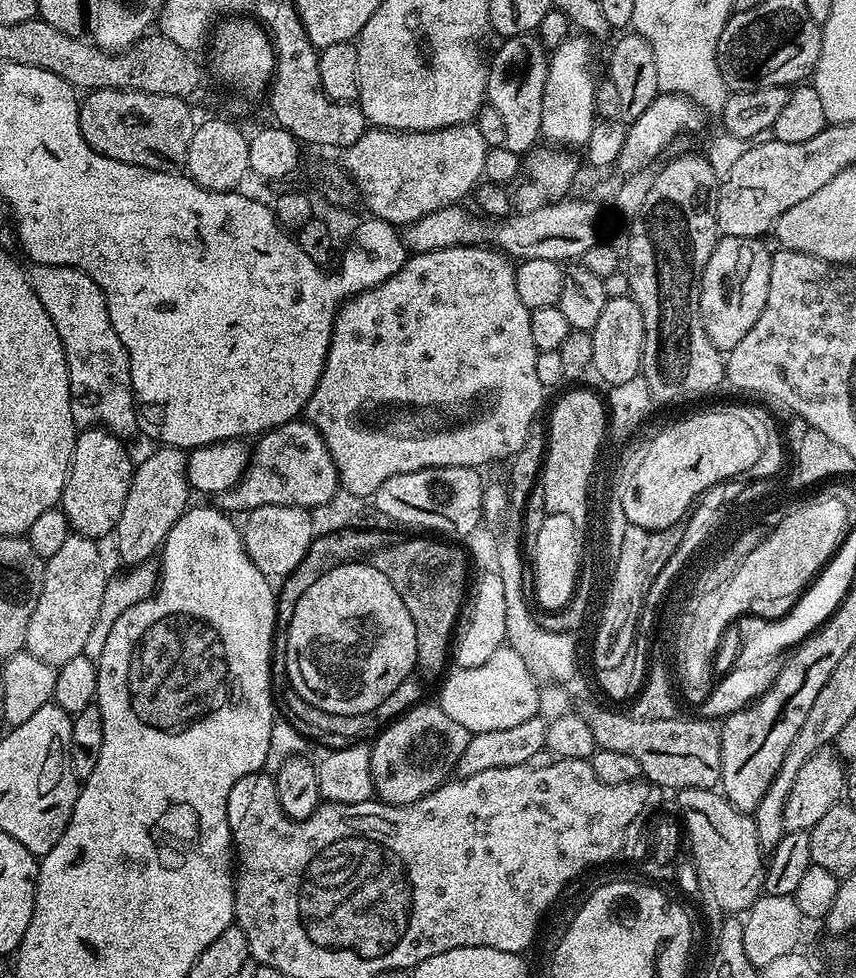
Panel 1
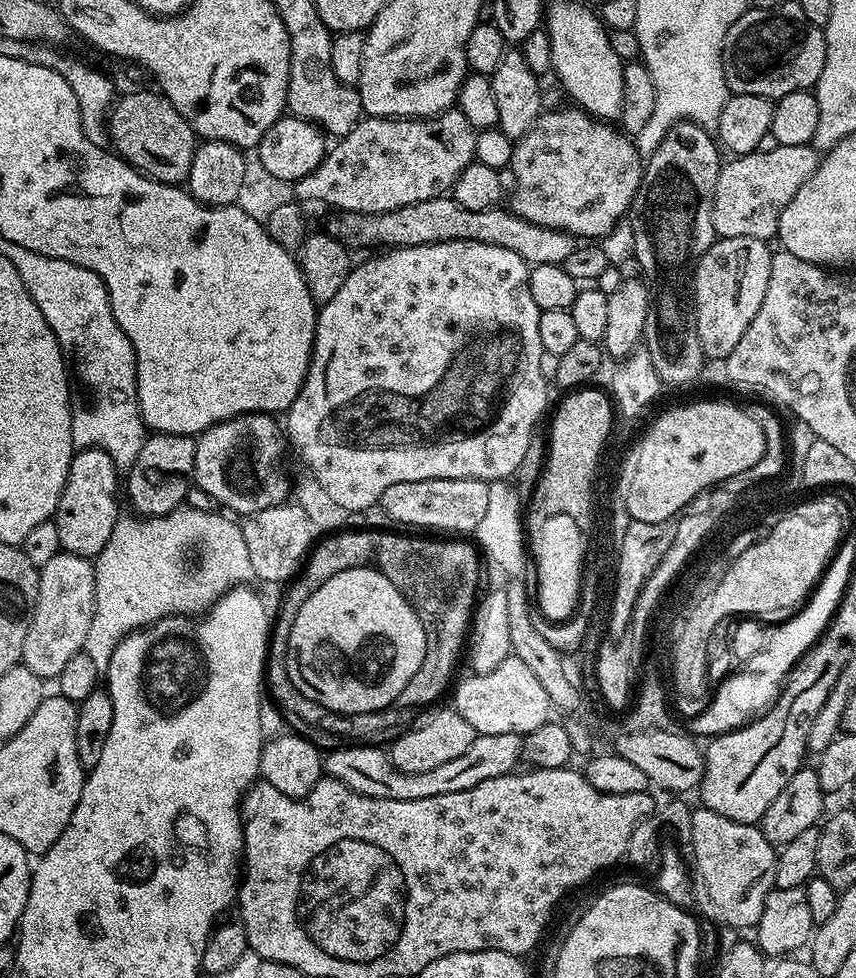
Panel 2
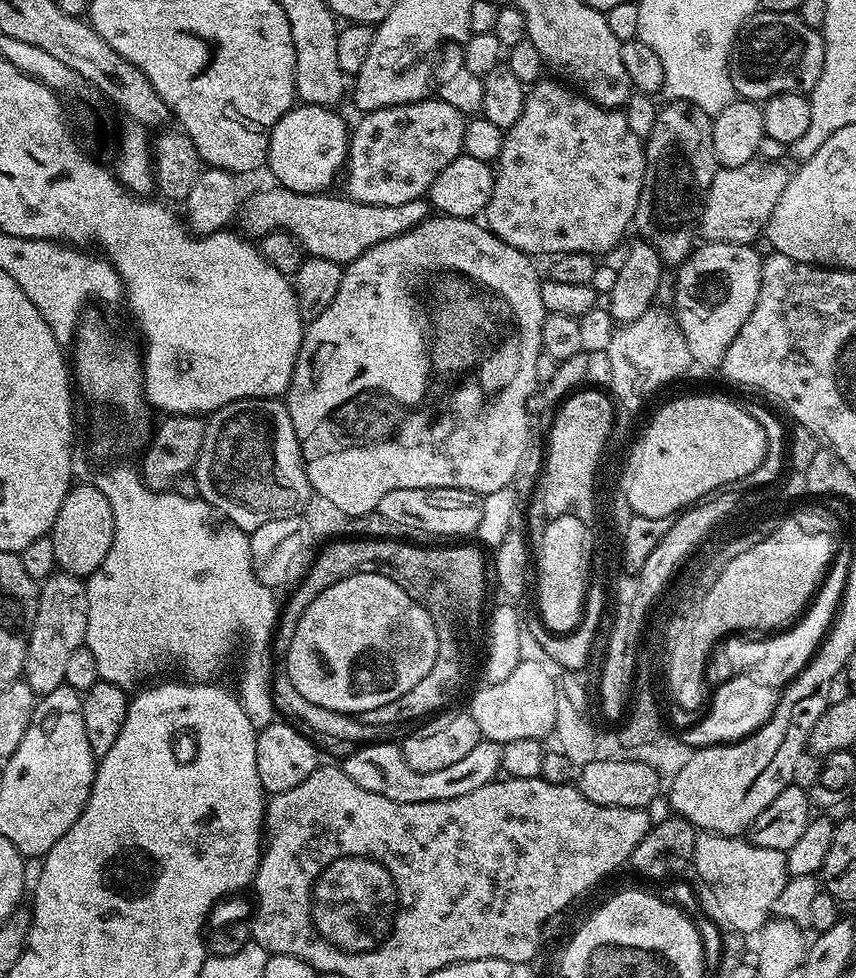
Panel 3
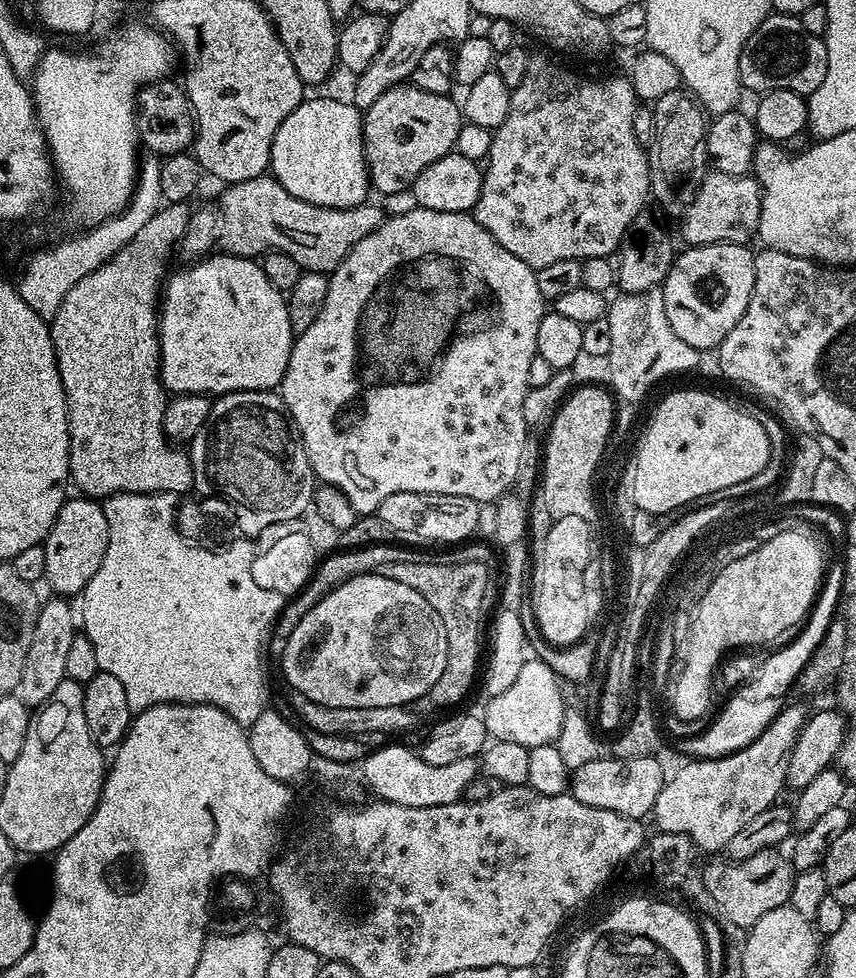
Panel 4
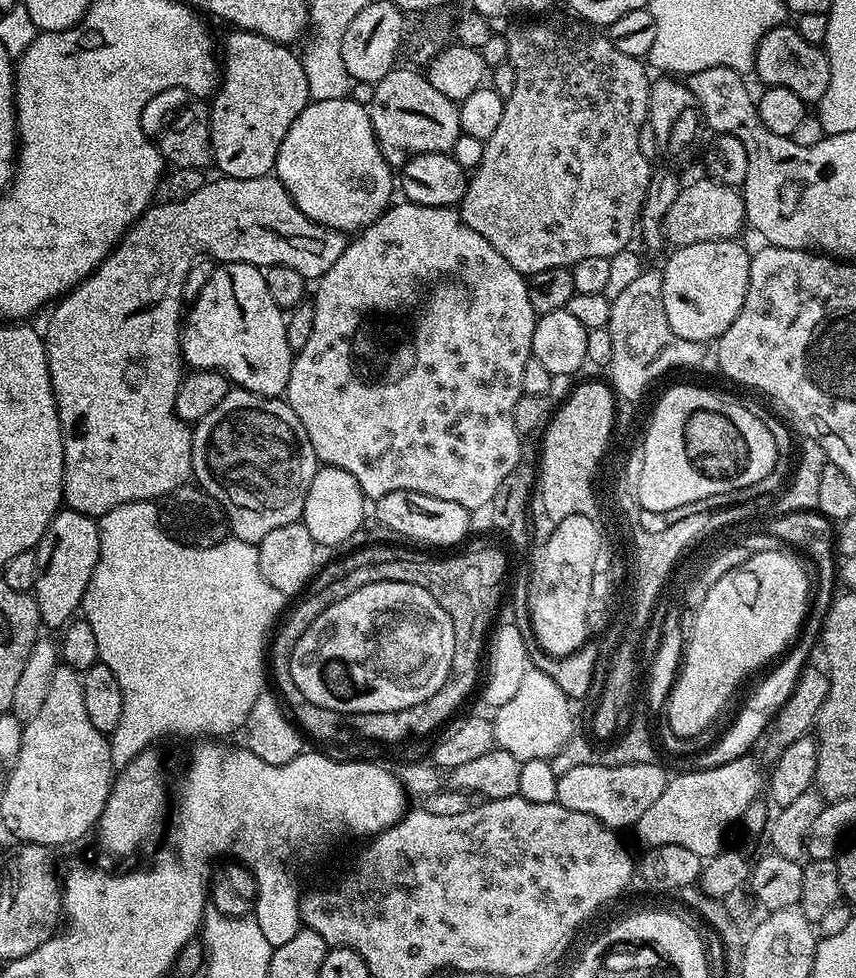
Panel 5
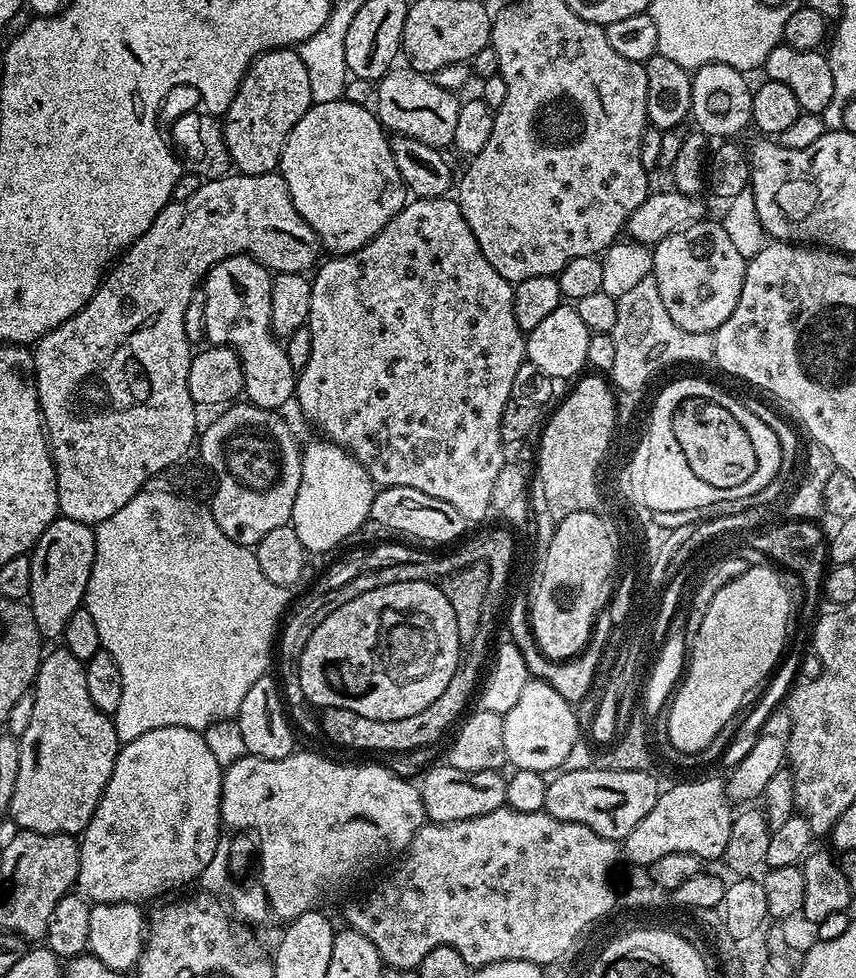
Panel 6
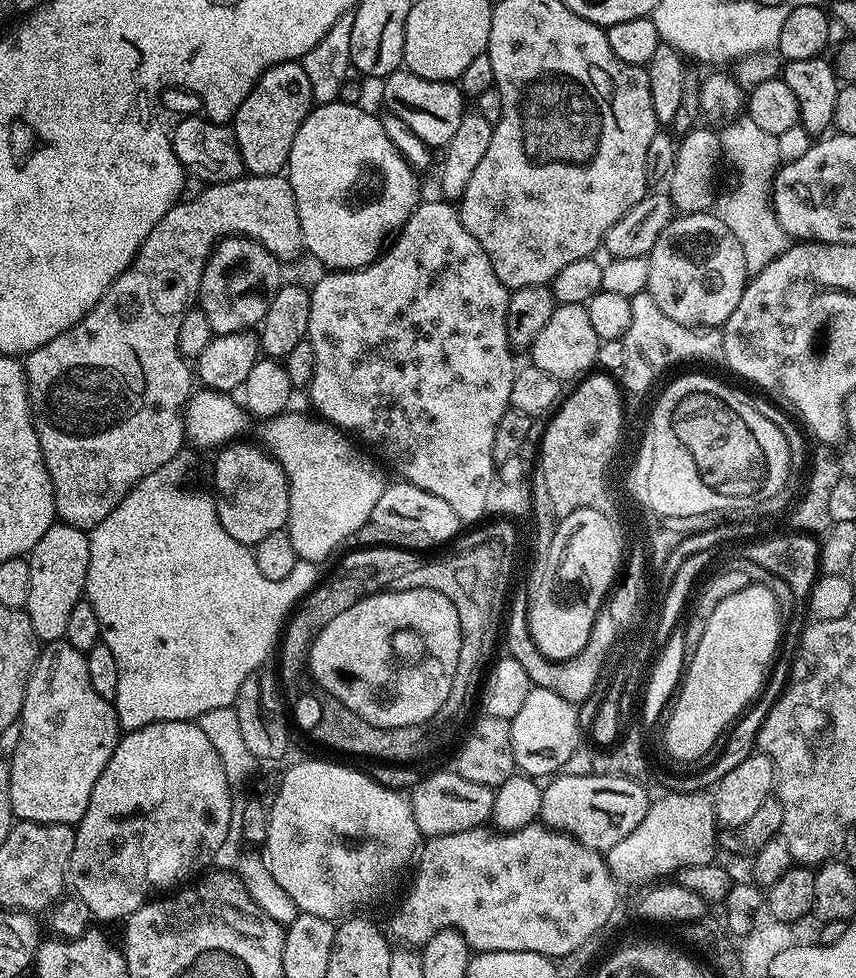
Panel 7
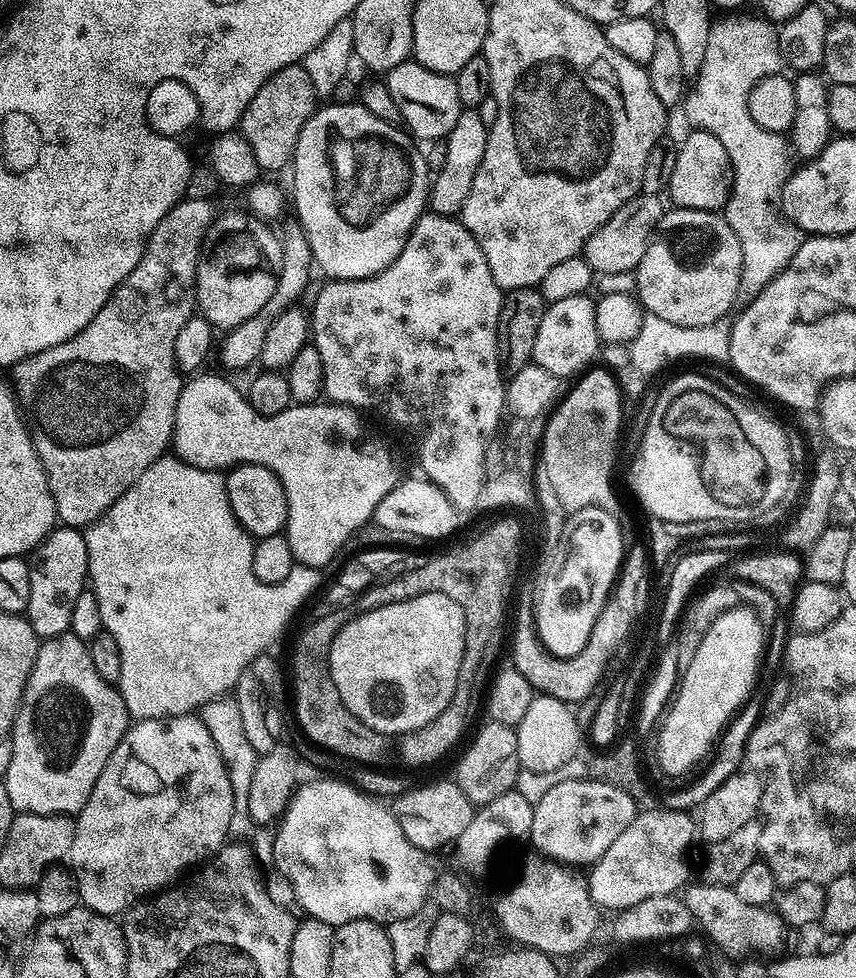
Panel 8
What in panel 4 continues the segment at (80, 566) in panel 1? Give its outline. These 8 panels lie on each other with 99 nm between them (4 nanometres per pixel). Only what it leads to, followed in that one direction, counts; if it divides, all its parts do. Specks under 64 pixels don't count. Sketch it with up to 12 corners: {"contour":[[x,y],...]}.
{"contour":[[45,599],[15,695],[37,708],[66,679],[67,599]]}

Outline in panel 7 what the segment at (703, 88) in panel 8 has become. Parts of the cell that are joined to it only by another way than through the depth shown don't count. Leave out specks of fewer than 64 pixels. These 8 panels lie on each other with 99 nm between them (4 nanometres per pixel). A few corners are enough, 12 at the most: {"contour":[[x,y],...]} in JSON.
{"contour":[[747,114],[718,132],[736,185],[718,208],[755,274],[790,246],[772,208],[781,141]]}

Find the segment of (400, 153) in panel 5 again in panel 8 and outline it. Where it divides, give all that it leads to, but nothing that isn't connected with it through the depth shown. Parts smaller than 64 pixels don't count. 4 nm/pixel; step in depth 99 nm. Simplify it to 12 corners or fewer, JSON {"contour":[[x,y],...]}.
{"contour":[[409,58],[386,83],[403,127],[440,142],[462,105],[451,75]]}

